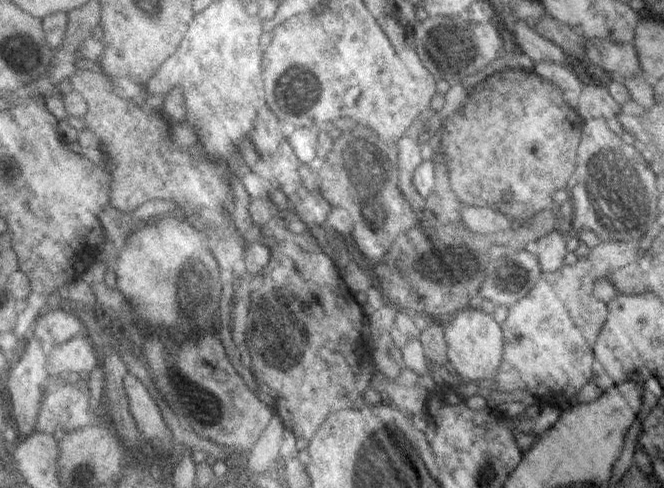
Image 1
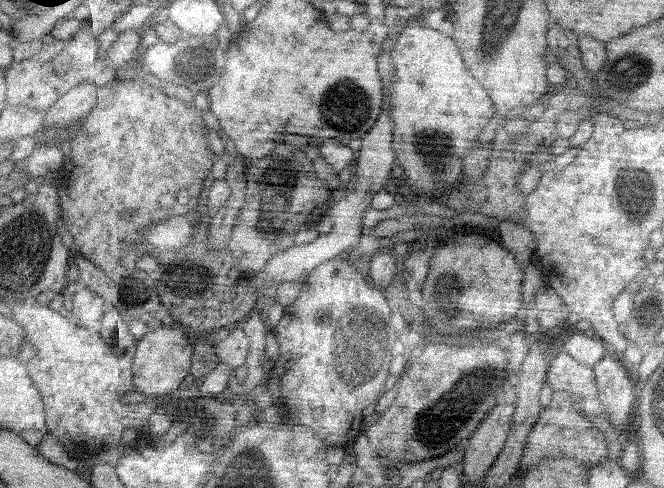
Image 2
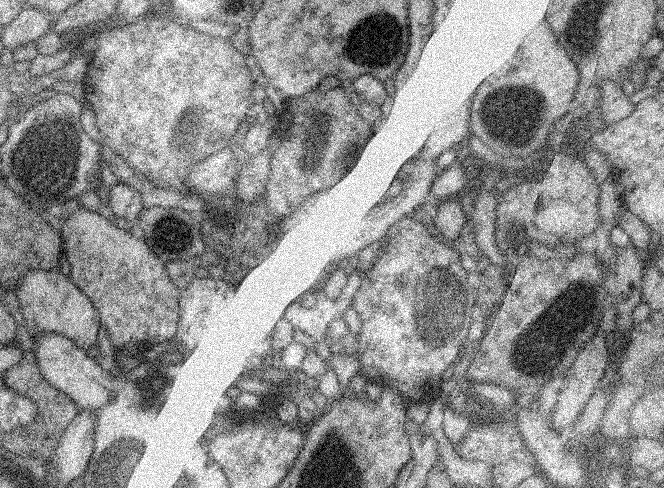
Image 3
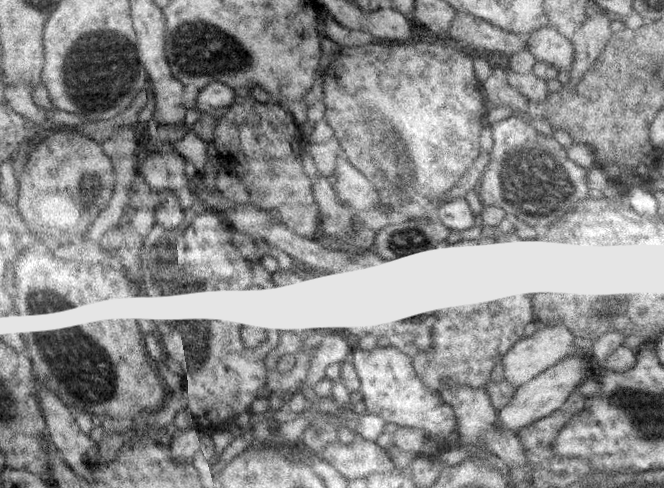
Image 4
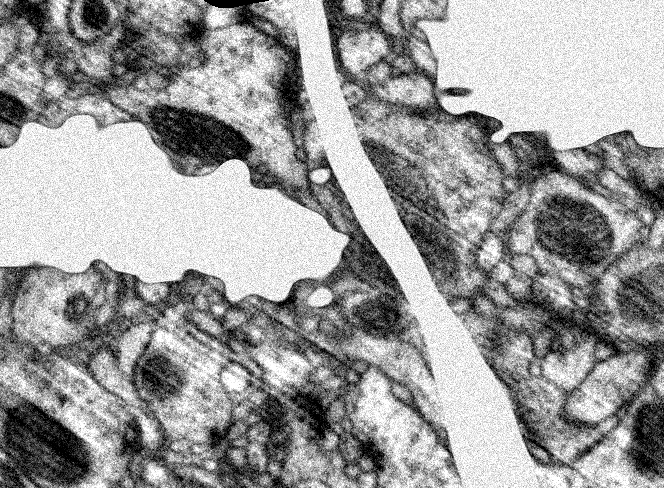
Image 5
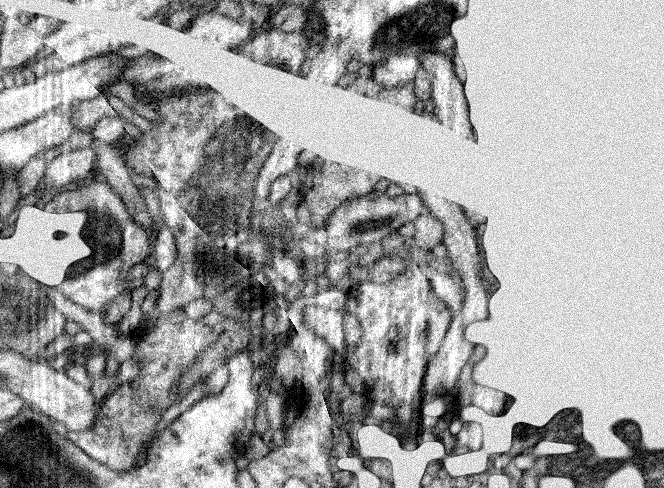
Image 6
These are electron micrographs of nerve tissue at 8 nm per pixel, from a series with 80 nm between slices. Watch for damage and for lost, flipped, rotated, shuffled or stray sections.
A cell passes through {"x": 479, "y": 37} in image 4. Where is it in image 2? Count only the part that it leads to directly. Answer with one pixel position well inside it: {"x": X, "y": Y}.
{"x": 76, "y": 104}

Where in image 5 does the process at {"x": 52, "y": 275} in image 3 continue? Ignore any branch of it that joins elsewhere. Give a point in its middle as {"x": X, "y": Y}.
{"x": 565, "y": 369}

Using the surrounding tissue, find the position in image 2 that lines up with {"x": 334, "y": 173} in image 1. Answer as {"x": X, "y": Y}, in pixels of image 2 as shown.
{"x": 305, "y": 189}

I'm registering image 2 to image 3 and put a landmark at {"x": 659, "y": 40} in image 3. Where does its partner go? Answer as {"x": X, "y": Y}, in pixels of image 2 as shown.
{"x": 556, "y": 102}

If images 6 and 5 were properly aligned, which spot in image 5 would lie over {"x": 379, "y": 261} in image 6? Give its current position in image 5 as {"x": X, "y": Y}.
{"x": 202, "y": 313}

